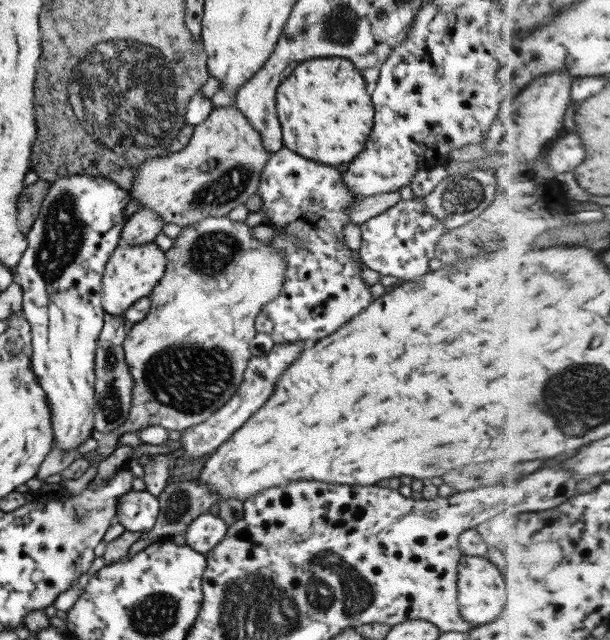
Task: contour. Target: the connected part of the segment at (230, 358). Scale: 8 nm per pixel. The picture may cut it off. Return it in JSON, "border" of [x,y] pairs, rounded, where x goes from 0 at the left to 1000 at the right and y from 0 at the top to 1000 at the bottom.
{"border":[[[372,336],[364,339],[334,339],[326,347],[298,356],[290,370],[284,373],[282,383],[269,394],[272,414],[266,433],[243,461],[246,469],[243,489],[226,505],[216,508],[210,520],[207,520],[207,528],[200,533],[203,567],[210,573],[210,586],[213,586],[218,600],[210,655],[197,666],[200,677],[225,675],[226,670],[243,666],[262,666],[275,673],[282,670],[282,673],[295,675],[307,670],[307,667],[325,664],[348,648],[351,642],[364,636],[367,630],[372,630],[397,597],[403,570],[411,559],[407,536],[421,519],[418,516],[420,494],[430,480],[451,464],[456,464],[464,450],[467,420],[470,419],[467,402],[438,380],[433,380],[433,377],[413,370],[410,358],[411,355],[400,347],[380,345]]]}

